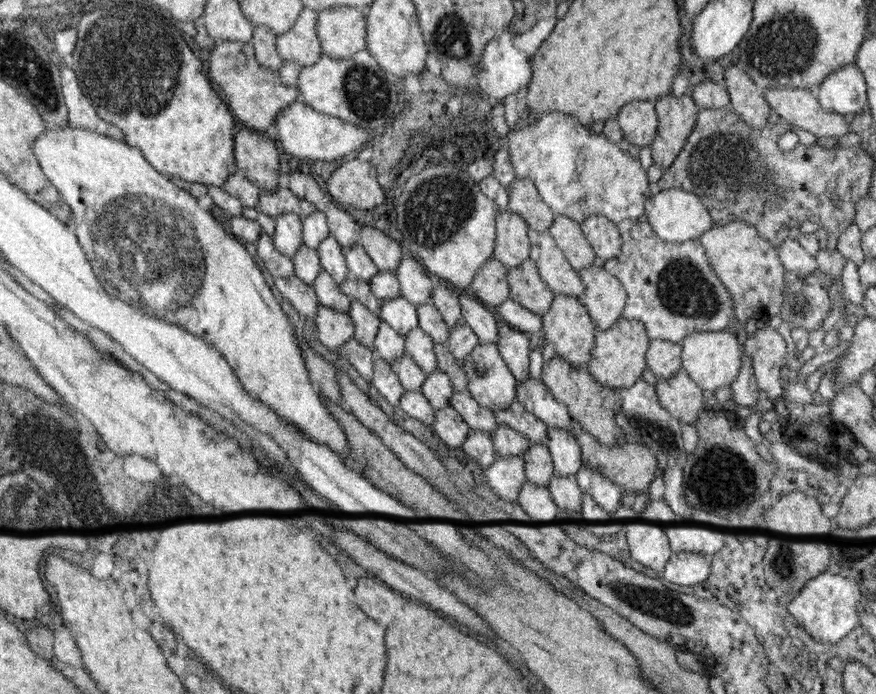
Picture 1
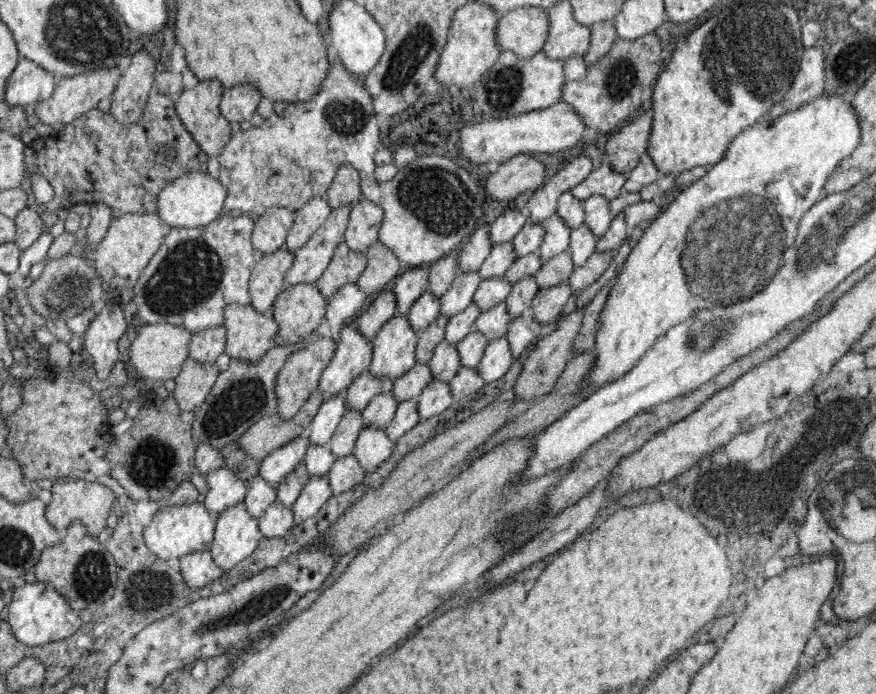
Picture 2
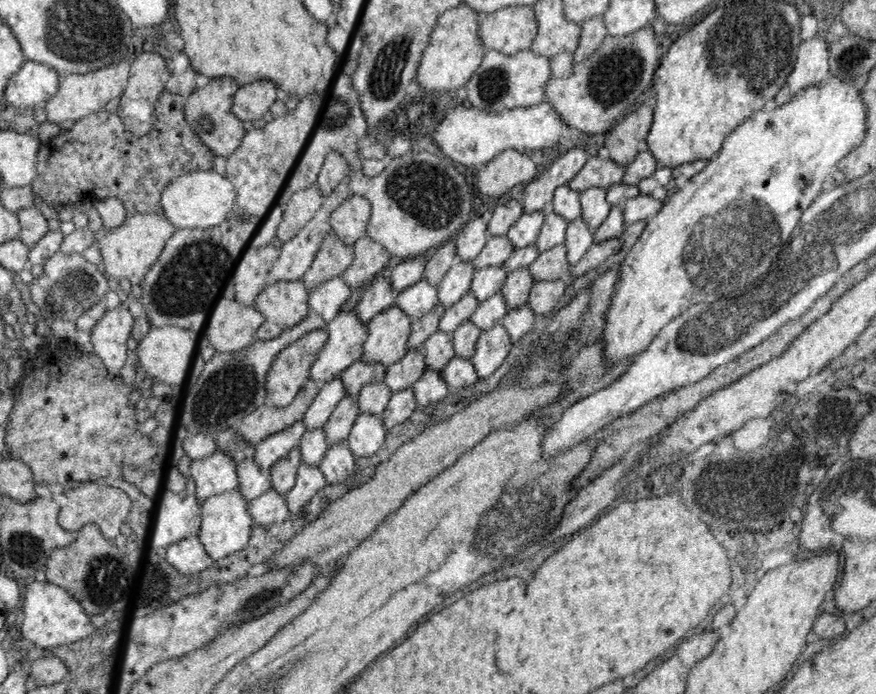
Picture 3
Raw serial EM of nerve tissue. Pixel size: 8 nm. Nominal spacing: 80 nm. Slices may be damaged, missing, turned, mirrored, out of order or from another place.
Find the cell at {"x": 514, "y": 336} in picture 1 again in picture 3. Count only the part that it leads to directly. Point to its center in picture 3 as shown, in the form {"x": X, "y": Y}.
{"x": 377, "y": 295}

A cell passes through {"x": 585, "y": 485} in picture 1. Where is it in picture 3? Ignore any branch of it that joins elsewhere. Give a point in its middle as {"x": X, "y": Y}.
{"x": 273, "y": 448}

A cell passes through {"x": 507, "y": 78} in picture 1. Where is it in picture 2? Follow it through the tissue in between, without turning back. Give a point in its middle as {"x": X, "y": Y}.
{"x": 359, "y": 43}

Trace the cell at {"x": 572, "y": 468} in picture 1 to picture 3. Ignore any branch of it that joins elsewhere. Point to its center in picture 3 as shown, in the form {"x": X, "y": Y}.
{"x": 325, "y": 402}

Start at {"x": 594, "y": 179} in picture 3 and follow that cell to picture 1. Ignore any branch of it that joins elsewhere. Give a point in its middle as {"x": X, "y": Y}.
{"x": 275, "y": 203}

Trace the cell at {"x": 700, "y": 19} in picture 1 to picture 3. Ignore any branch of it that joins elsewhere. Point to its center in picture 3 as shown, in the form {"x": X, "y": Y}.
{"x": 144, "y": 2}

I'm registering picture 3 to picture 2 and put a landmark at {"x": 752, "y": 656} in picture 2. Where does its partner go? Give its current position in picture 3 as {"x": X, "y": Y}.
{"x": 750, "y": 655}

